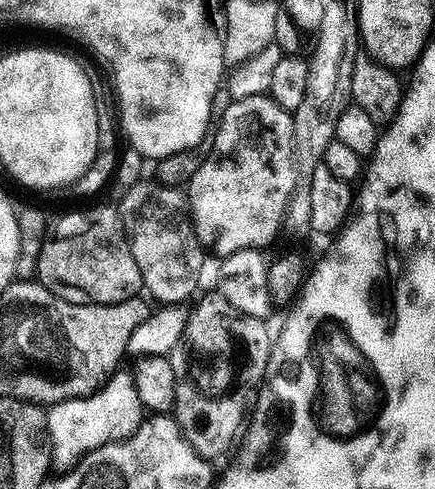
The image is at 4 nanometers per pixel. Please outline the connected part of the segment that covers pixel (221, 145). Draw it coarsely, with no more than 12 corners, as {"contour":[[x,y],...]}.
{"contour":[[233,100],[187,186],[220,258],[281,232],[299,183],[293,118]]}

